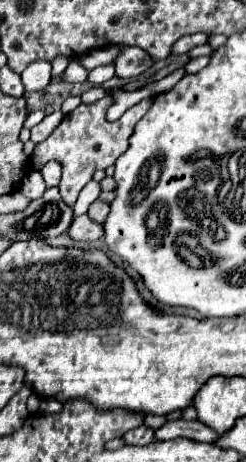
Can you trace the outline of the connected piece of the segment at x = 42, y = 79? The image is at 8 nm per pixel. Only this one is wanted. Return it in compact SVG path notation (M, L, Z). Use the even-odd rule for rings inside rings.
M39 60L31 66L27 66L27 70L23 70L23 74L21 74L21 80L23 80L23 86L27 92L43 90L51 82L51 64Z

